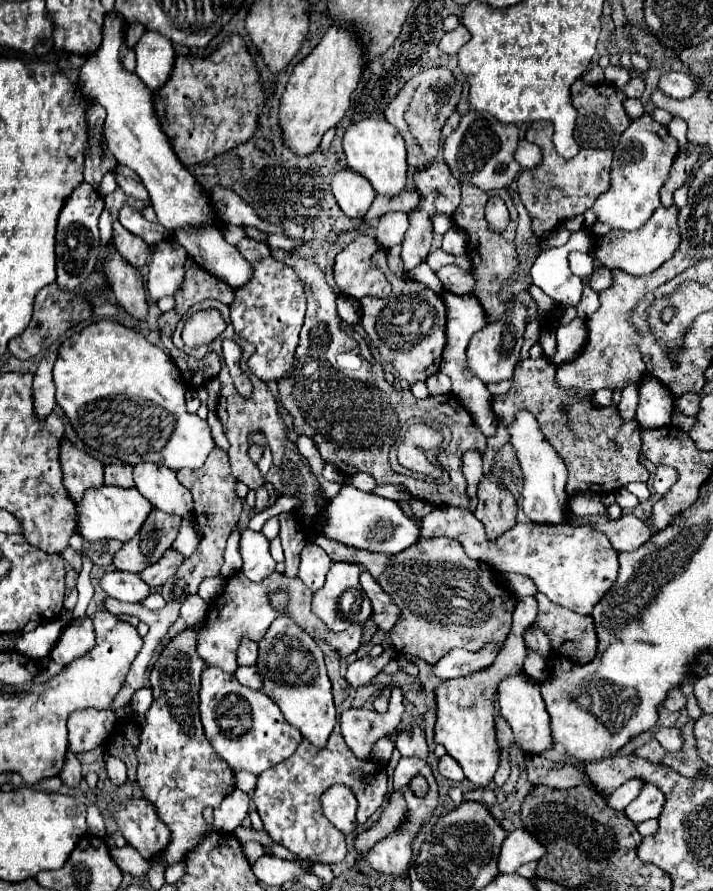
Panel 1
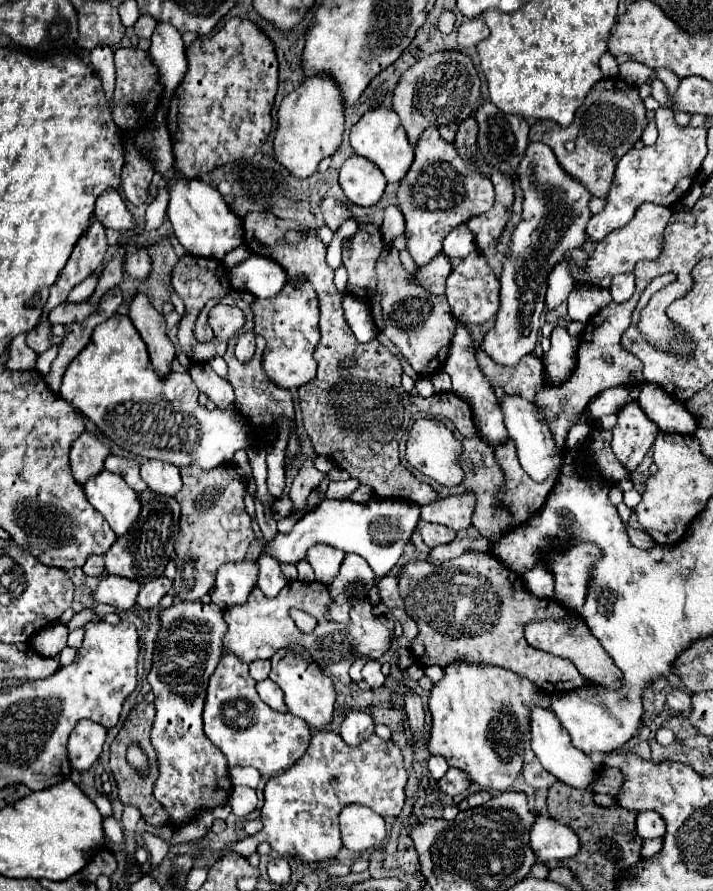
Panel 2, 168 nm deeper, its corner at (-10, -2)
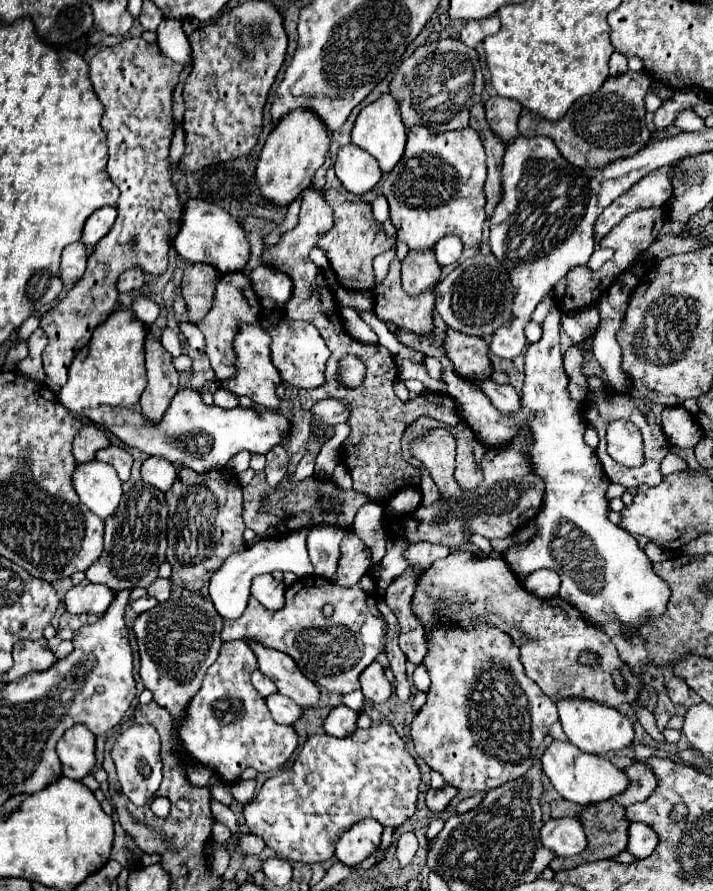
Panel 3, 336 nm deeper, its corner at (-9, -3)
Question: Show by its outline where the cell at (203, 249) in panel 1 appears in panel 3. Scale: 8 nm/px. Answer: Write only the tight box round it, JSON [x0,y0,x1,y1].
[251,266,293,304]

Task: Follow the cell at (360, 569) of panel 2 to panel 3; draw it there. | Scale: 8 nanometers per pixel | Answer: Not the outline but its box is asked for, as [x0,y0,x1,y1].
[333,530,371,586]

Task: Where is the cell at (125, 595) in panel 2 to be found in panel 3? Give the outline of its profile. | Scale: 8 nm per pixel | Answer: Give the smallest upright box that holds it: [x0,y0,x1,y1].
[61,584,115,616]

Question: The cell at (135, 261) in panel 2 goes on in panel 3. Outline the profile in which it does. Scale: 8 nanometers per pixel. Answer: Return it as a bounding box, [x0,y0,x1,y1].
[117,268,143,292]

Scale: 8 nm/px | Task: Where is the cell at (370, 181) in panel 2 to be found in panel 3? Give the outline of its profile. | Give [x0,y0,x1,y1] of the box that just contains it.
[333,144,381,194]

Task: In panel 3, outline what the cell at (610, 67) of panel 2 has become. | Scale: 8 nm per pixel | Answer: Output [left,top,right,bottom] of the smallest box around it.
[609,52,627,76]

